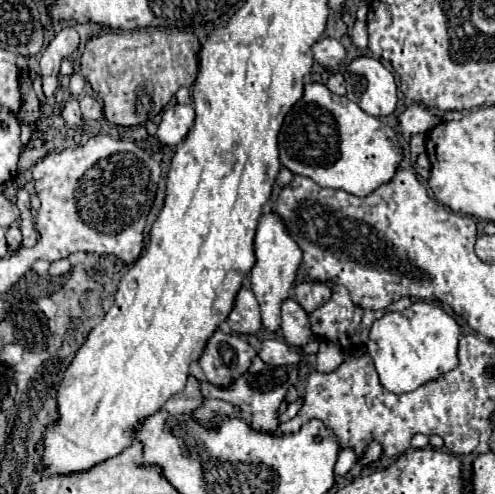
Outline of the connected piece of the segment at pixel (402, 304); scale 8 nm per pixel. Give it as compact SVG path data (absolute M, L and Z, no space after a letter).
M408 297L400 299L400 301L394 301L394 303L390 303L386 309L376 311L376 319L380 319L382 315L386 315L386 313L390 313L390 311L402 311L402 309L406 309L406 307L410 307L410 305L412 305L412 301L410 301Z

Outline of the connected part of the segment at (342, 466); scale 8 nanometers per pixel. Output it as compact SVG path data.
M353 449L341 450L336 461L336 475L344 475L356 463L356 454Z

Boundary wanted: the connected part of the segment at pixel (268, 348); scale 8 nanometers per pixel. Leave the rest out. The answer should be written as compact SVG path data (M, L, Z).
M264 339L258 355L268 365L294 365L300 361L300 355L292 347L276 339Z

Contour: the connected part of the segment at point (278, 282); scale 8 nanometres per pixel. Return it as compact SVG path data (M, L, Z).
M266 213L260 217L258 229L256 229L254 253L256 253L256 265L250 271L252 291L262 309L262 325L266 333L276 333L280 329L280 307L290 297L290 289L296 279L298 265L302 261L302 251L296 245L296 241L288 235L280 217L276 213Z

